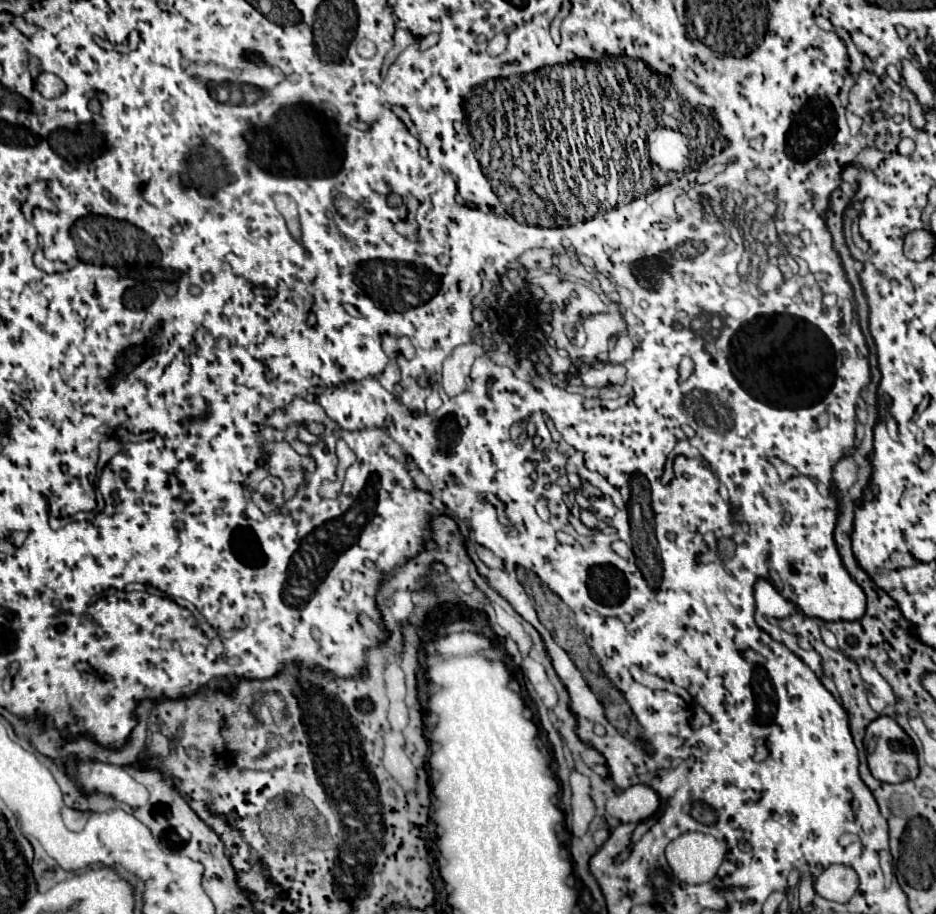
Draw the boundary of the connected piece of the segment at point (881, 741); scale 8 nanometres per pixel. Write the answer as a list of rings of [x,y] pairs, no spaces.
[[[879,716],[877,720],[873,720],[867,728],[863,744],[867,748],[869,770],[877,780],[889,784],[901,782],[903,778],[895,774],[895,766],[899,762],[909,768],[909,778],[915,778],[919,774],[913,740],[893,718]]]

